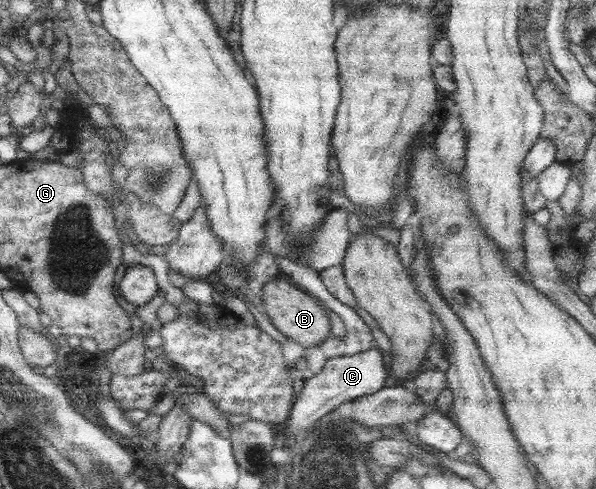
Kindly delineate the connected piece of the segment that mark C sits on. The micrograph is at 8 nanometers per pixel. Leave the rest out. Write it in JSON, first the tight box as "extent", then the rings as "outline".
{"extent":[286,349,389,444],"outline":[[[378,349],[366,350],[350,356],[329,358],[322,372],[304,380],[302,391],[295,396],[286,422],[286,432],[289,432],[291,436],[288,443],[291,444],[296,434],[310,429],[318,420],[330,413],[336,414],[339,406],[345,402],[378,392],[386,386],[388,375],[389,372],[384,367],[384,358]]]}

